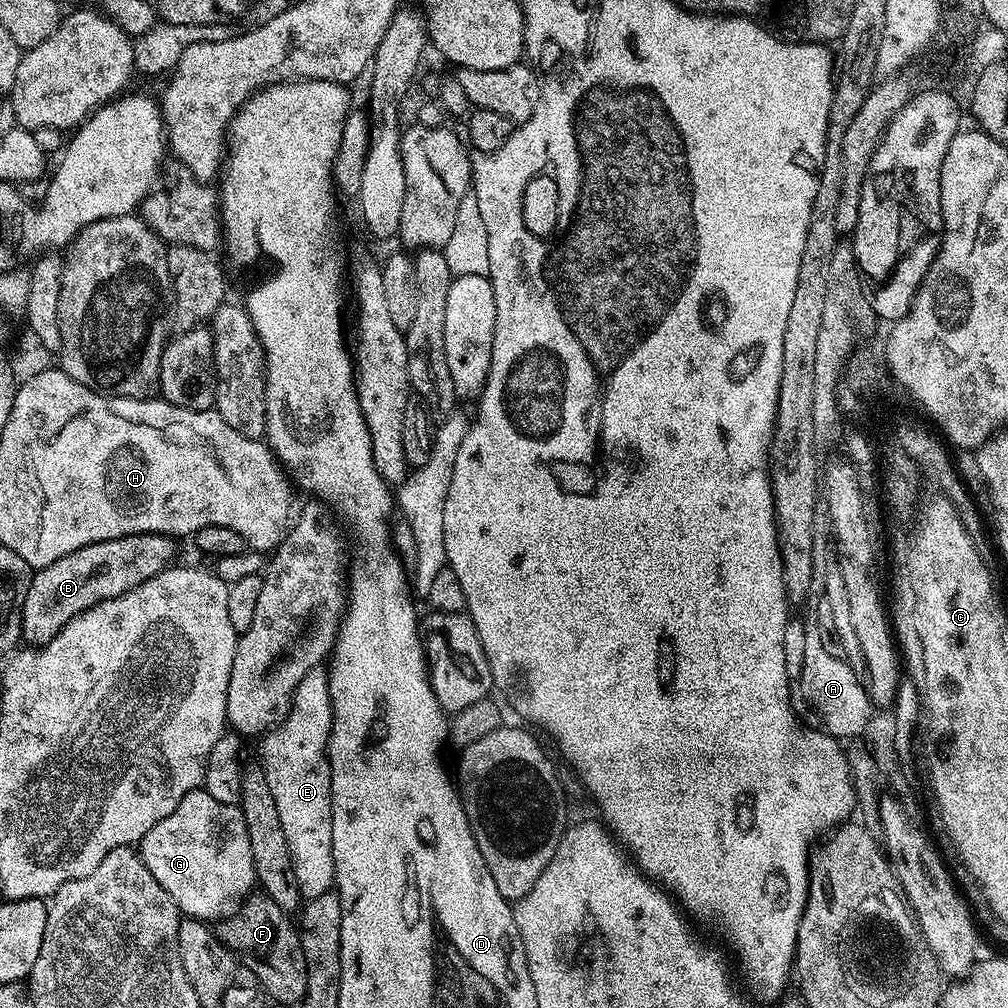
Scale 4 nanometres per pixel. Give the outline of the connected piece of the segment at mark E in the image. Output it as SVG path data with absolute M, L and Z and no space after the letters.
M323 667L312 668L298 682L292 695L292 706L287 716L263 737L259 759L264 765L266 782L270 782L270 794L278 805L278 818L282 818L282 830L286 830L286 842L294 862L294 878L298 882L301 897L313 900L318 894L333 891L334 846L330 838L332 825L332 795L330 794L330 766L328 765L328 736L332 732L332 699L328 693L328 673Z

